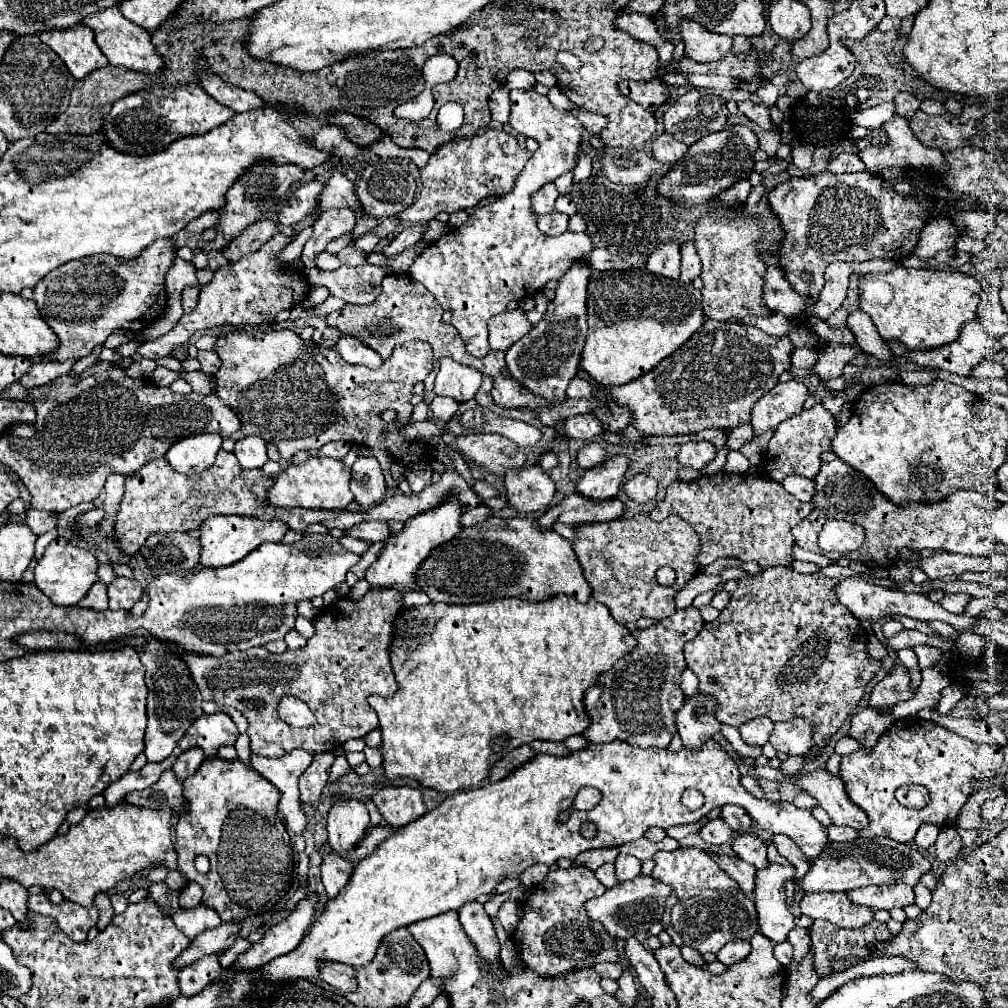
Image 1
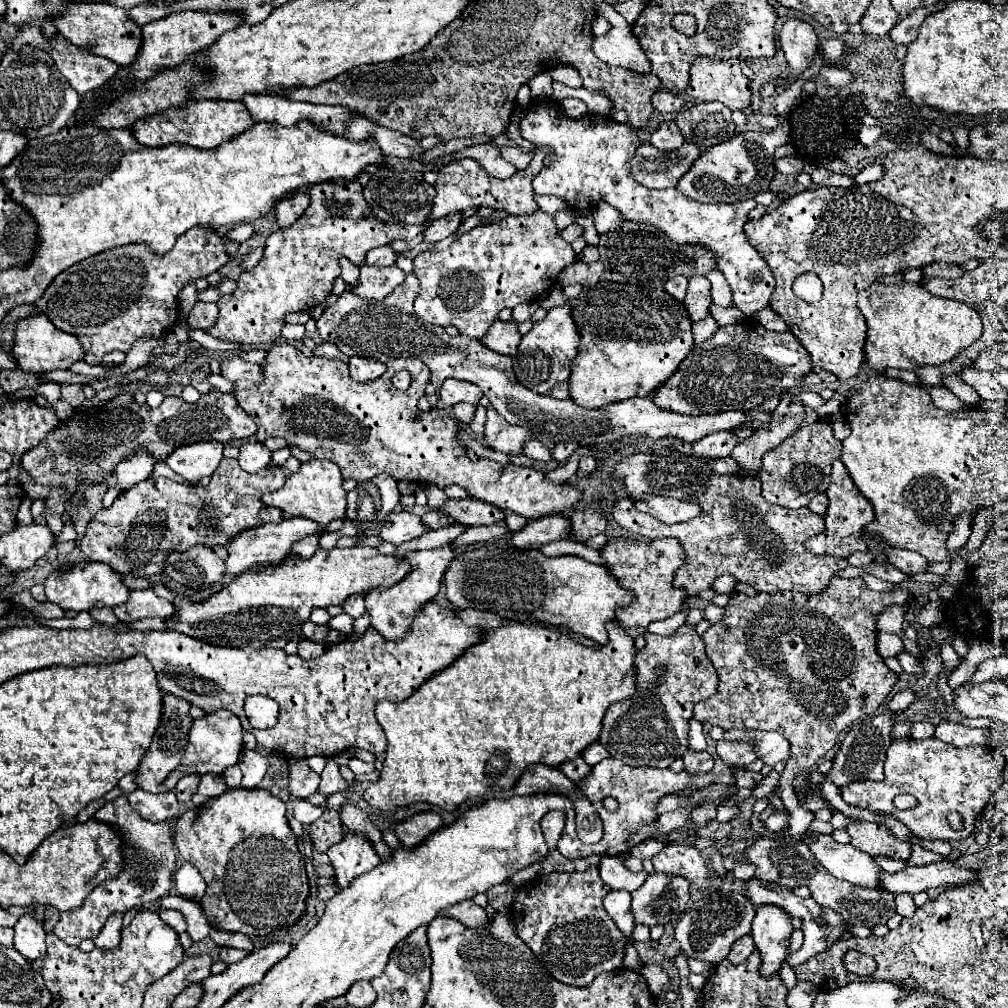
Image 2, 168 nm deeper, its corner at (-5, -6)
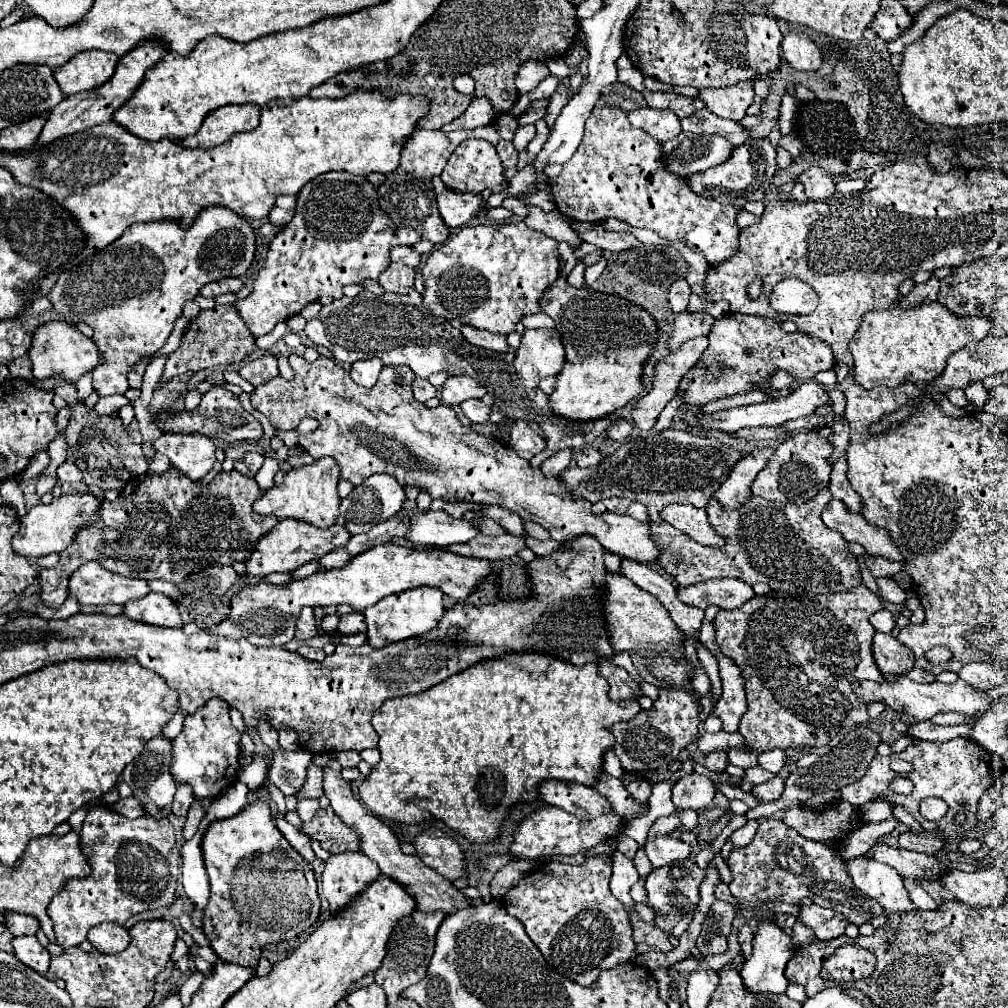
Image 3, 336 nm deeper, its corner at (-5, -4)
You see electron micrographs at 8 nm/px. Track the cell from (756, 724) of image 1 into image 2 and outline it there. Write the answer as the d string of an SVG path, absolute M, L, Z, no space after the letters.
M720 740L716 744L716 752L728 766L747 766L758 759L756 744L746 740Z

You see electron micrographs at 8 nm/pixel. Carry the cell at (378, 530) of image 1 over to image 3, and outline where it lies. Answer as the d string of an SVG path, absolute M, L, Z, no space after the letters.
M428 510L412 518L408 540L412 540L414 544L444 548L448 544L468 542L478 534L478 524L472 518L452 518L446 512Z

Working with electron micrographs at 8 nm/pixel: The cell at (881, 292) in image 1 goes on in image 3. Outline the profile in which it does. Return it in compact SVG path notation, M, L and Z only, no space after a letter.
M938 302L924 304L912 310L876 310L868 312L862 320L860 330L854 334L848 348L854 356L854 384L864 390L876 386L900 386L902 382L932 382L946 366L950 354L958 352L972 340L988 336L992 322L980 316L960 318Z

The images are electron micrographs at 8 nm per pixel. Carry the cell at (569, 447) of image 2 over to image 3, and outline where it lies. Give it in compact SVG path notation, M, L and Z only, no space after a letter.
M560 450L556 456L550 456L546 462L542 462L540 470L544 476L558 476L572 460L572 450Z

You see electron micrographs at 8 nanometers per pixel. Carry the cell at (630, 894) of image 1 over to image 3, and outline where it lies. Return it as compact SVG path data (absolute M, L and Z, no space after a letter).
M690 856L688 860L670 864L670 866L662 866L656 868L648 874L646 878L646 892L648 892L648 900L654 908L658 908L662 914L672 914L672 916L686 916L690 912L696 910L698 906L698 884L702 882L704 872L698 868L694 856Z

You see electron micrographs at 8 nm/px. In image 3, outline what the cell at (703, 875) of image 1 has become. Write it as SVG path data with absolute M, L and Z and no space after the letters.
M672 836L652 838L646 842L644 850L646 850L646 856L648 856L652 868L666 866L666 862L672 862L672 860L682 860L682 858L690 856L690 852L692 852L692 848L688 844L684 844L682 840L676 840Z

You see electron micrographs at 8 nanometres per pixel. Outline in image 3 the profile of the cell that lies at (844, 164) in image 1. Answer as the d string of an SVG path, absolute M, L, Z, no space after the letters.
M812 166L810 170L802 172L798 180L802 182L804 194L808 196L808 200L822 202L834 194L834 182L826 172L822 172L822 168Z

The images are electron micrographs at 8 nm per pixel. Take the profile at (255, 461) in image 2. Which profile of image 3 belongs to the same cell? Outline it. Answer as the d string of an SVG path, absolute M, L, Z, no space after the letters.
M246 452L244 462L246 462L246 466L250 468L250 472L254 472L254 474L256 474L256 472L260 470L262 462L264 462L264 456L262 456L262 454L258 454L258 452Z

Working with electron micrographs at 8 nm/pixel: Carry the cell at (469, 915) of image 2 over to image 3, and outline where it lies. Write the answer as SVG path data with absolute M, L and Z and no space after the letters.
M330 758L324 766L322 766L322 772L324 772L324 796L330 800L330 806L332 810L342 818L344 824L348 824L350 828L356 830L356 834L360 834L362 838L362 852L372 858L380 872L388 878L392 878L394 882L398 882L400 886L404 886L404 890L408 894L412 894L412 898L416 900L416 908L420 906L420 910L444 910L446 914L452 914L460 908L466 908L468 902L466 902L466 896L460 894L458 888L454 888L446 878L438 876L436 870L428 868L420 858L416 856L406 856L400 848L400 842L398 838L392 834L392 830L378 818L374 816L370 810L366 810L366 806L362 806L354 794L352 794L352 788L350 784L342 778L342 766Z

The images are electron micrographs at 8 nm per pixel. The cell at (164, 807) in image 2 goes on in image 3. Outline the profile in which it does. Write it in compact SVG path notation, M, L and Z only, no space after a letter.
M120 798L114 806L112 806L112 810L114 812L118 812L118 814L122 814L124 818L128 818L128 820L134 820L134 818L140 818L140 816L144 816L144 810L140 810L140 802L136 802L136 798Z

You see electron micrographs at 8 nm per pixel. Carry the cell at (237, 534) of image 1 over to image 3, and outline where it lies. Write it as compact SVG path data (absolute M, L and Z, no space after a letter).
M292 518L278 522L272 532L268 532L264 538L260 538L260 544L252 552L252 556L246 562L246 576L268 576L272 572L294 572L306 562L320 560L324 554L342 548L350 540L350 532L346 526L330 526L330 528L314 528L308 526L306 522L292 522Z

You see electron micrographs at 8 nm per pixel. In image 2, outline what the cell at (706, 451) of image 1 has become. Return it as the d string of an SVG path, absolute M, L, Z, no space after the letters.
M714 432L710 436L704 436L702 440L696 440L692 444L692 454L700 456L700 458L726 458L730 456L732 448L738 444L738 440L734 438L732 432Z

